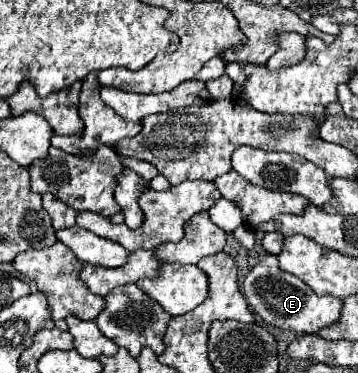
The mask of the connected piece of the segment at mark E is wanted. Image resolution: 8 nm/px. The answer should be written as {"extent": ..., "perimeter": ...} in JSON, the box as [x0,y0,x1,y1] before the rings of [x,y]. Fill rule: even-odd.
{"extent":[242,254,342,334],"perimeter":[[[260,254],[256,266],[248,272],[242,286],[252,312],[258,314],[266,324],[282,330],[292,330],[296,334],[316,334],[340,318],[342,300],[326,294],[314,294],[314,290],[310,290],[310,286],[306,286],[300,278],[280,270],[278,256],[274,254]]]}

